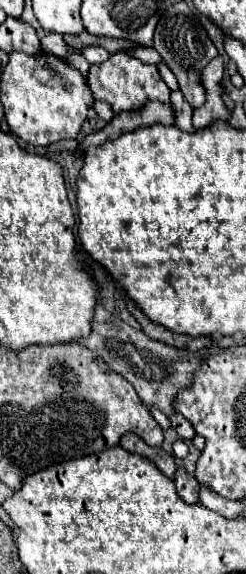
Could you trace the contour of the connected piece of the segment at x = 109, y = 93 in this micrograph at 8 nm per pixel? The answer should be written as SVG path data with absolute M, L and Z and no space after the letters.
M125 51L113 53L105 63L91 65L89 75L87 75L87 85L93 91L93 97L97 101L105 101L111 105L113 113L143 109L143 105L147 105L147 101L169 103L169 93L171 93L169 87L163 83L159 69L155 65L141 63L139 59L131 57Z

